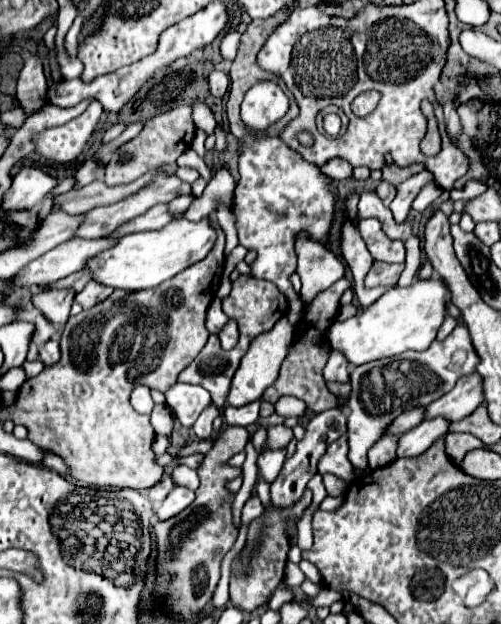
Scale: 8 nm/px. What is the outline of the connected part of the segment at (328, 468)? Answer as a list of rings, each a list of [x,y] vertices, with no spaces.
[[[345,435],[327,447],[327,453],[319,459],[319,473],[321,475],[333,473],[335,477],[345,481],[347,485],[357,477],[355,467],[347,459],[347,437]]]

